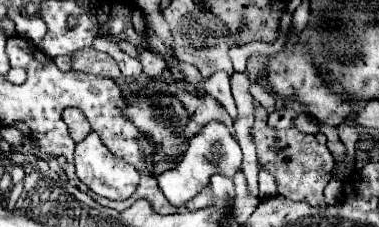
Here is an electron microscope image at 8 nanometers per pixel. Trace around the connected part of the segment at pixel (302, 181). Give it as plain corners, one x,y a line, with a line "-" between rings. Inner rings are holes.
257,103
257,113
255,113
255,125
253,125
253,139
257,145
257,161
269,171
273,171
279,187
279,195
291,199
291,201
307,201
313,207
325,207
323,199
323,189
331,179
331,171
335,167
335,159
327,145
321,145
313,135
305,135
297,131
295,127
291,129
269,129
267,127
267,111

